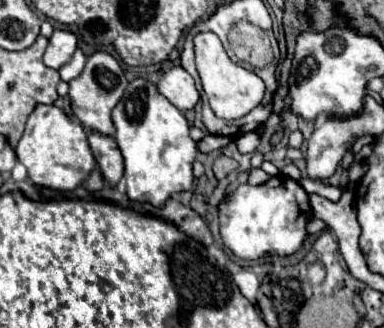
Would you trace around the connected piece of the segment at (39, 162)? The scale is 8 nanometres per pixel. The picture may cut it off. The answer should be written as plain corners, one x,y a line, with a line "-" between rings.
38,103
28,117
26,131
16,145
18,161
28,169
28,179
38,187
50,187
70,191
82,185
90,171
96,167
96,159
88,147
86,131
80,121
70,119
60,107

